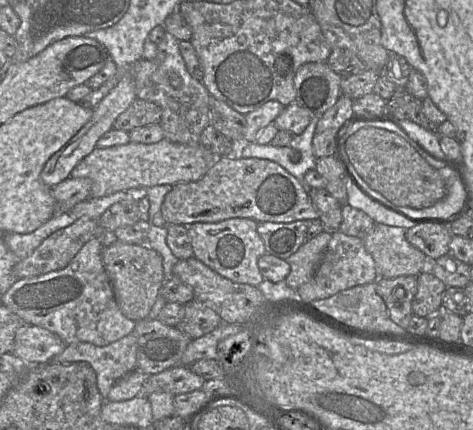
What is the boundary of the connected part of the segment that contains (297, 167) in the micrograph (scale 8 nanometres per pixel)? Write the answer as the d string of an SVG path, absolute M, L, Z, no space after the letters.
M313 118L303 133L294 136L291 142L283 147L276 147L271 144L260 145L256 142L249 143L242 150L242 158L259 158L274 161L294 177L302 180L304 175L308 171L314 170L316 166L317 158L313 151L313 137L315 135L317 123L318 118Z

